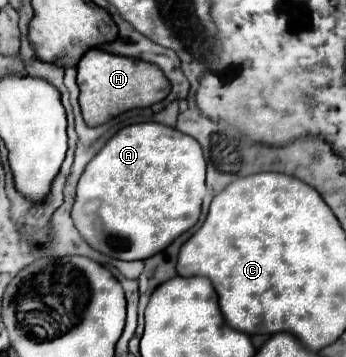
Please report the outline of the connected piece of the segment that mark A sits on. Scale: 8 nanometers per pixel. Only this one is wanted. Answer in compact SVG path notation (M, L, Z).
M160 123L120 129L86 165L78 181L72 219L96 251L122 259L148 259L198 223L206 195L206 159L200 143Z

